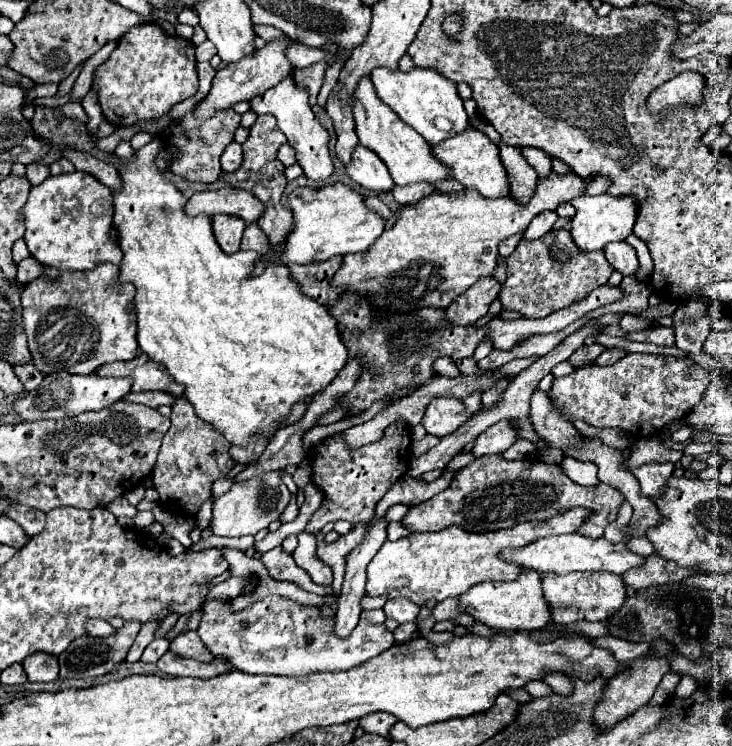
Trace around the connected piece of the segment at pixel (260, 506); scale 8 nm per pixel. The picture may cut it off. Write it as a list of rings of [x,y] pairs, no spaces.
[[[279,472],[261,474],[247,482],[233,484],[227,494],[223,494],[219,500],[215,500],[211,528],[217,536],[231,536],[231,538],[239,538],[245,534],[255,536],[259,530],[267,528],[269,522],[273,522],[281,516],[281,512],[287,508],[289,500],[291,500],[291,492],[287,492],[287,486],[279,480]]]

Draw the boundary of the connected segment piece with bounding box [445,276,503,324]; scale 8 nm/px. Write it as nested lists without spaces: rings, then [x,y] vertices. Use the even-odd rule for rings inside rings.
[[[495,276],[479,278],[465,294],[457,296],[449,308],[445,310],[447,322],[451,324],[475,324],[479,318],[483,318],[491,306],[491,302],[499,296],[503,288],[503,282],[499,282]]]

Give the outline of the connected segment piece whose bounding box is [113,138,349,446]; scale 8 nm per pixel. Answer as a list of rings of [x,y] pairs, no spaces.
[[[155,138],[153,142],[149,142],[147,146],[143,146],[139,152],[135,152],[135,156],[131,160],[125,160],[127,162],[127,168],[121,170],[121,178],[123,178],[123,190],[117,190],[113,192],[115,200],[115,216],[113,216],[113,226],[117,228],[119,232],[119,248],[123,250],[123,264],[119,266],[121,274],[119,274],[119,280],[125,280],[125,282],[131,282],[135,284],[137,288],[137,294],[135,294],[135,306],[137,306],[137,342],[139,342],[139,348],[151,356],[151,360],[159,362],[159,364],[165,364],[167,372],[173,376],[175,382],[183,384],[185,386],[185,398],[193,404],[195,412],[209,424],[213,424],[215,428],[219,428],[219,432],[223,432],[223,436],[231,442],[231,444],[237,444],[237,446],[247,446],[247,442],[259,434],[265,442],[271,442],[271,438],[275,436],[275,432],[283,426],[283,422],[289,418],[289,412],[293,410],[293,406],[297,402],[303,402],[305,398],[311,398],[315,396],[317,392],[325,390],[327,384],[331,384],[337,374],[343,370],[343,366],[347,364],[349,360],[349,354],[347,354],[347,346],[339,334],[339,328],[337,328],[337,320],[333,316],[329,316],[327,308],[321,306],[319,302],[311,300],[309,296],[305,296],[299,288],[299,284],[289,276],[289,268],[287,266],[271,266],[267,268],[267,272],[263,272],[263,276],[253,276],[249,278],[249,270],[251,270],[251,264],[253,260],[259,258],[259,254],[253,250],[243,251],[239,250],[235,254],[225,254],[219,244],[215,242],[213,230],[211,230],[211,218],[209,216],[185,216],[183,214],[183,204],[187,202],[187,198],[169,182],[165,180],[157,166],[153,164],[153,158],[157,156],[157,152],[161,150],[163,142],[159,138]]]

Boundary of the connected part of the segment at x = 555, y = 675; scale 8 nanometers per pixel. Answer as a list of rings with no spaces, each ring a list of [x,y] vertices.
[[[547,672],[543,675],[543,681],[557,694],[567,696],[573,691],[570,679],[561,672]]]

